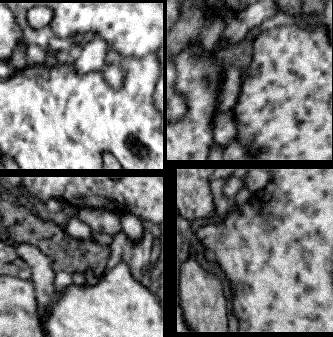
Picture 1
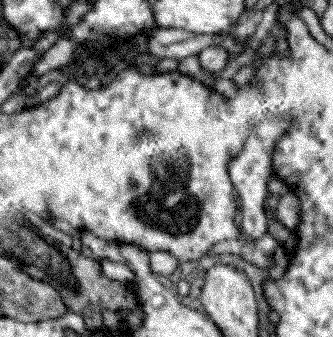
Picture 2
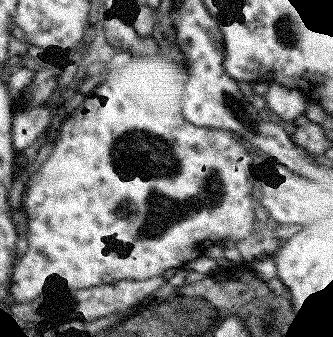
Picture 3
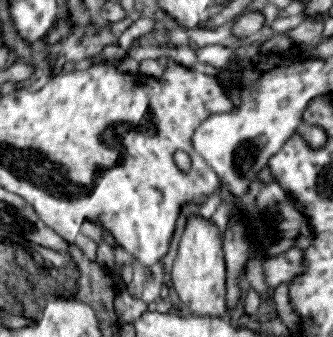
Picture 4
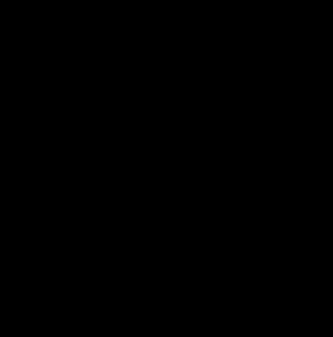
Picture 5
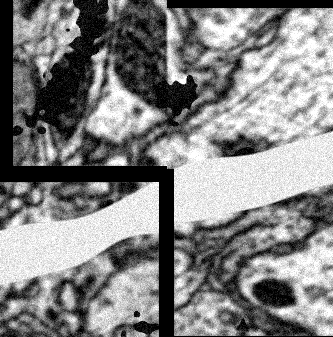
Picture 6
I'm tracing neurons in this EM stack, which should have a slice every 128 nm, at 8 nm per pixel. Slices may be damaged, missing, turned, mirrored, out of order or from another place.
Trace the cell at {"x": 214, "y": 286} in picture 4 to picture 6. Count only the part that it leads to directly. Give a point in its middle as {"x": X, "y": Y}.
{"x": 132, "y": 302}

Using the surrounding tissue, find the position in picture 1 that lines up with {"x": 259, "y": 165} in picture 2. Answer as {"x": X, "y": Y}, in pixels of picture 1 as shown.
{"x": 226, "y": 141}

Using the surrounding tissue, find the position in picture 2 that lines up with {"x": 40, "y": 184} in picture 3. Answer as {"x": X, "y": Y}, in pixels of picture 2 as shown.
{"x": 56, "y": 92}

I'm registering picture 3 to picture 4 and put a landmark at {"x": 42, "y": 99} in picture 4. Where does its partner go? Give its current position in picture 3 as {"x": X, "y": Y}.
{"x": 37, "y": 199}

